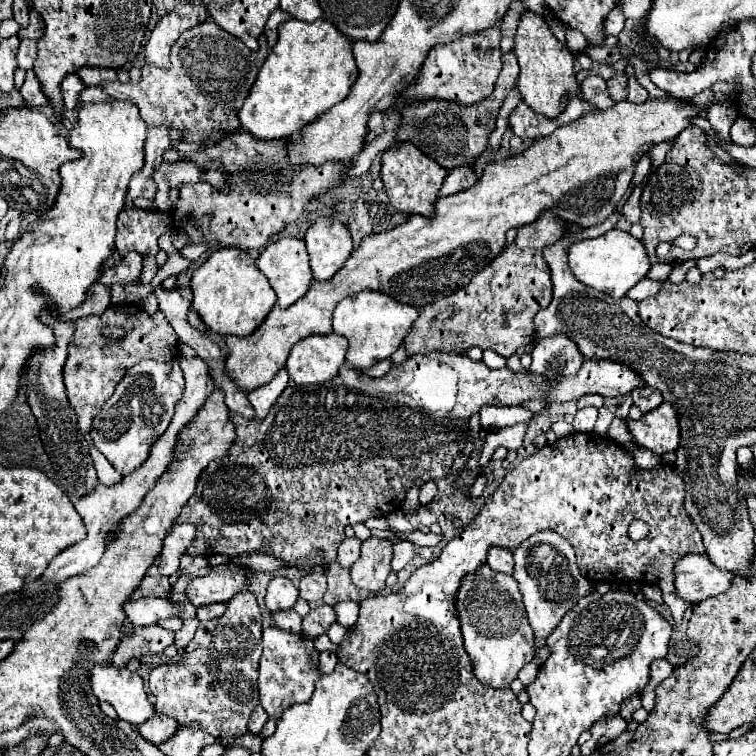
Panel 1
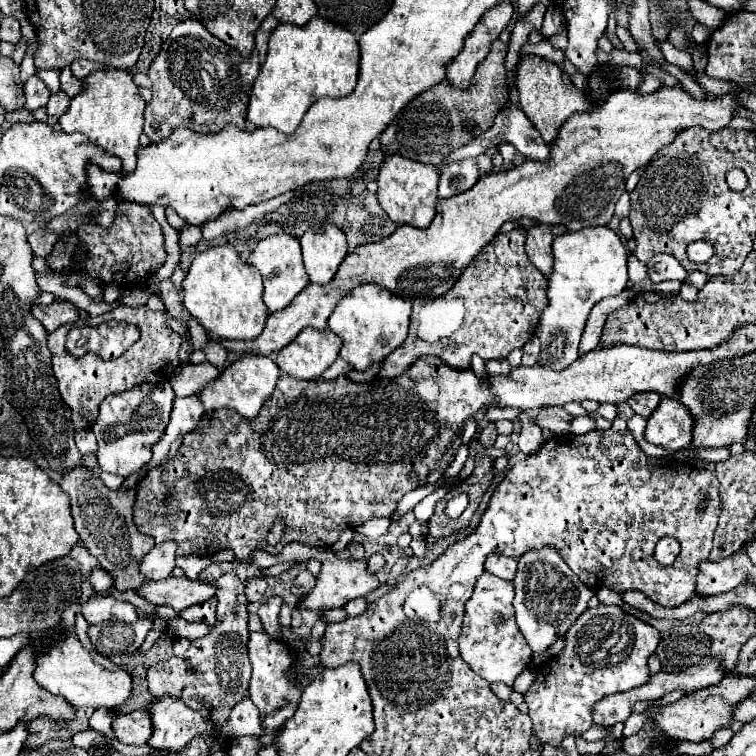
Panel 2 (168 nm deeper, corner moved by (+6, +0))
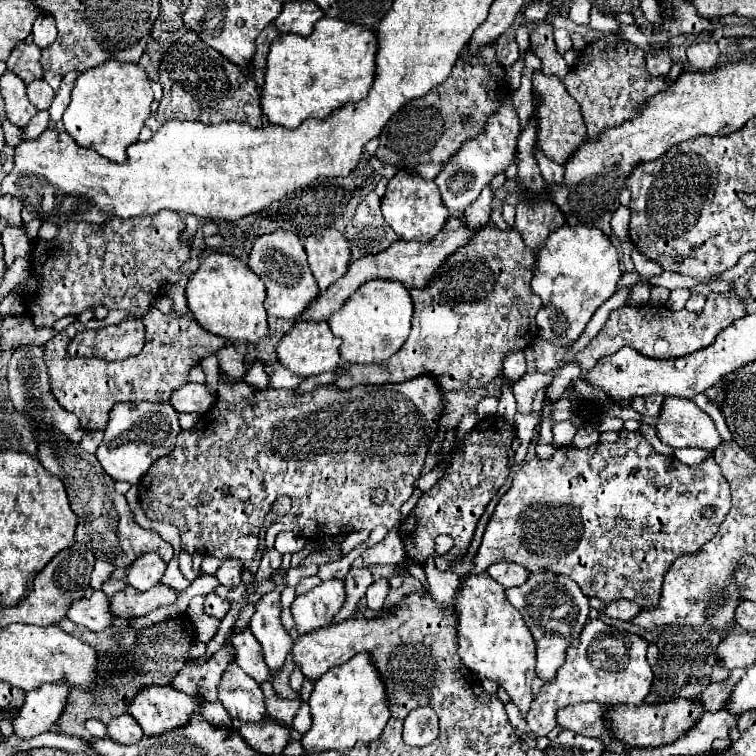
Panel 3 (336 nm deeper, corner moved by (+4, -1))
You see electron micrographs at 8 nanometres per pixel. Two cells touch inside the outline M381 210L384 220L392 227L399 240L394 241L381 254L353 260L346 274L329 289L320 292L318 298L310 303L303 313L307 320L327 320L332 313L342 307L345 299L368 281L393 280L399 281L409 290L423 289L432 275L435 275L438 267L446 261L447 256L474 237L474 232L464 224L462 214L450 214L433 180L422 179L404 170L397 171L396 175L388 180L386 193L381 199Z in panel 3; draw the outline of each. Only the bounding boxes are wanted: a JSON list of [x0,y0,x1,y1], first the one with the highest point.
[[381,170,452,242],[303,214,474,321]]

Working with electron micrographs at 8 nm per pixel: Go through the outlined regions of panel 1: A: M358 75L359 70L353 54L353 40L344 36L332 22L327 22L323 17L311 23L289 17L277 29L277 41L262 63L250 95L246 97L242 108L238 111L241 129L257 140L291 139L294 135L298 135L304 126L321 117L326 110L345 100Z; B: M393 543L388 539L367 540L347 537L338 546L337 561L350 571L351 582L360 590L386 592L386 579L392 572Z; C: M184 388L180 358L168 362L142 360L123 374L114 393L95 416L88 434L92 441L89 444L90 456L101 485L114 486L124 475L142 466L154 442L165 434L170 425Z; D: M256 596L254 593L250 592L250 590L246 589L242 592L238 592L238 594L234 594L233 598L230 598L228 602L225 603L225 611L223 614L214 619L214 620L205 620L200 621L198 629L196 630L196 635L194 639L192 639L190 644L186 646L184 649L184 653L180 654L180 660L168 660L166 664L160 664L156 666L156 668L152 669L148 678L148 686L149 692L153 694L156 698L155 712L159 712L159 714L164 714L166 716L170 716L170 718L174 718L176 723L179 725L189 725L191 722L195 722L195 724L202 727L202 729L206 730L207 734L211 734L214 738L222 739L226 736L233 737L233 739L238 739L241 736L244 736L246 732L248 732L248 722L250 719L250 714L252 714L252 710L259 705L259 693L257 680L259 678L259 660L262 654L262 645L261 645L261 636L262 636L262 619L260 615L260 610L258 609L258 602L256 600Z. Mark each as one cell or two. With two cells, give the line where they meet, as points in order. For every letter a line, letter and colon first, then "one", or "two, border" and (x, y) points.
A: one
B: two, border (363, 540), (359, 555), (349, 568)
C: two, border (93, 442), (93, 445), (122, 476)
D: one

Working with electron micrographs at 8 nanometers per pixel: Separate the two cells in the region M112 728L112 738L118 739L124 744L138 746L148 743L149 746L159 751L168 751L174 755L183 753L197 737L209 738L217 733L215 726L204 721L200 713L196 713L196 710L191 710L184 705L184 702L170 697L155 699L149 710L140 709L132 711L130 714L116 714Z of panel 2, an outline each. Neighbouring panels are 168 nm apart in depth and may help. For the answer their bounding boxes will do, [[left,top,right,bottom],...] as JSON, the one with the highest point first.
[[148,698,217,753],[112,710,153,746]]

